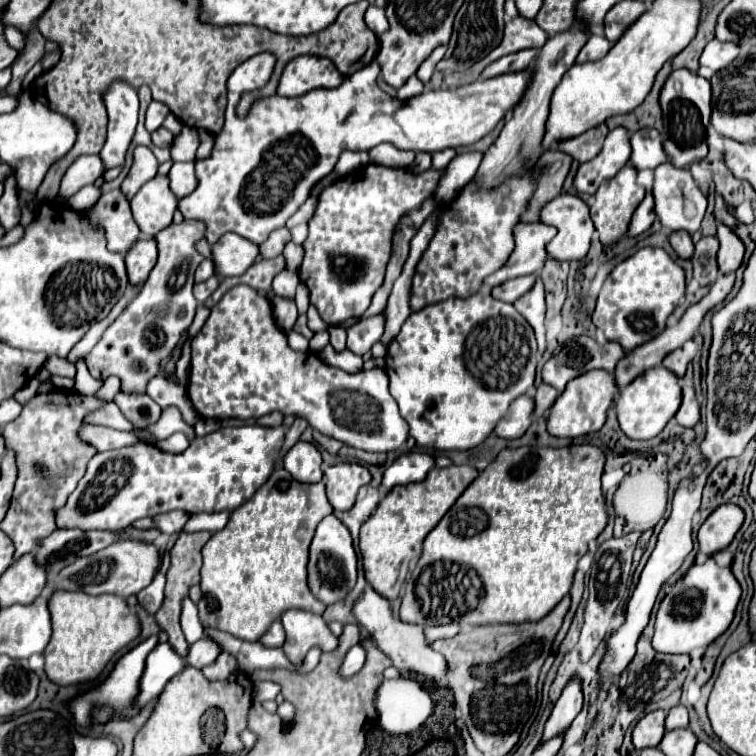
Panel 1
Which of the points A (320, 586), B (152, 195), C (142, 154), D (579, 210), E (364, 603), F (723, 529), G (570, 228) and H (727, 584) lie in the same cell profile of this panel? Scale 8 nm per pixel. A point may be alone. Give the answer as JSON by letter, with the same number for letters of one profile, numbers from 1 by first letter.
{"A":1,"B":2,"C":3,"D":4,"E":5,"F":6,"G":4,"H":7}

